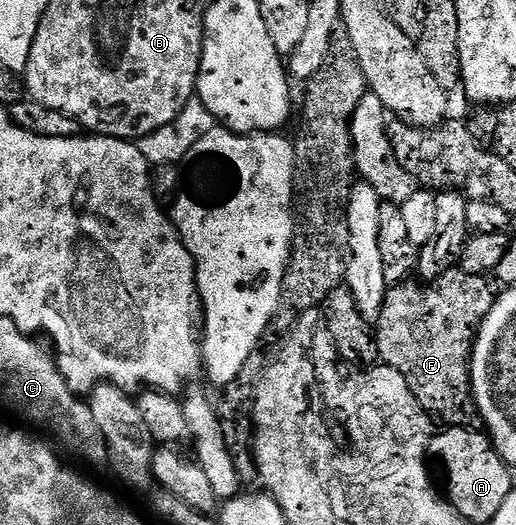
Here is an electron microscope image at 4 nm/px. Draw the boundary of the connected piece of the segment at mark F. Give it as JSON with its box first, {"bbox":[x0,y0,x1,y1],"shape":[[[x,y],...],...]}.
{"bbox":[376,270,496,426],"shape":[[[451,270],[443,276],[437,276],[435,280],[429,281],[428,287],[425,283],[407,282],[405,284],[396,284],[386,289],[386,297],[382,303],[382,312],[376,321],[376,335],[378,338],[378,359],[385,367],[395,368],[408,382],[412,394],[420,402],[420,406],[435,421],[441,422],[446,426],[466,426],[471,423],[470,419],[475,419],[476,409],[474,407],[474,395],[470,392],[470,355],[474,349],[474,339],[478,336],[478,330],[481,328],[486,315],[492,310],[496,299],[495,285],[487,277],[468,274],[461,270]]]}

